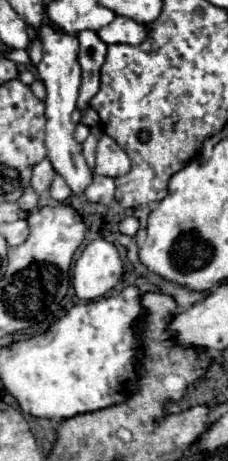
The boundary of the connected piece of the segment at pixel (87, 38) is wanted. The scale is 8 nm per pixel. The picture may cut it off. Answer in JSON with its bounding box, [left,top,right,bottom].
[76,31,106,111]

